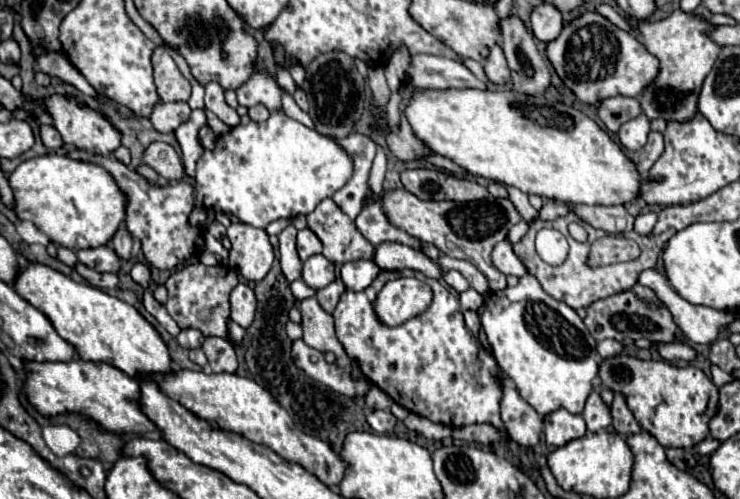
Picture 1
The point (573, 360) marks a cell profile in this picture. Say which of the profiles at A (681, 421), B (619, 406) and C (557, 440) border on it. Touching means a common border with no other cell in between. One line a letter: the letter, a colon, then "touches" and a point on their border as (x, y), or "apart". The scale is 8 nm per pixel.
A: touches (598, 368)
B: apart
C: touches (565, 409)

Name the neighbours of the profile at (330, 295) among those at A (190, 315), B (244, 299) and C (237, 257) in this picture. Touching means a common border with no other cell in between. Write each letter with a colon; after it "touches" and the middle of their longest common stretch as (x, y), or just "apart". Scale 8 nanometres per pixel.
A: apart
B: apart
C: apart

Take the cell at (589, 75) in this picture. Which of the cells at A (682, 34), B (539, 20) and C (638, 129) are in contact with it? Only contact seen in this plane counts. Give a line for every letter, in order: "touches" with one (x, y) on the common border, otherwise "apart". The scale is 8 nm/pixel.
A: touches (658, 65)
B: touches (557, 37)
C: apart

